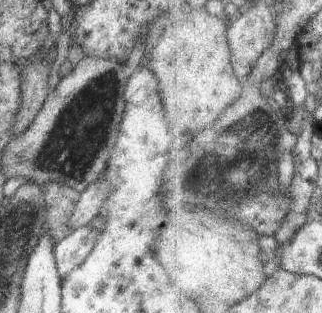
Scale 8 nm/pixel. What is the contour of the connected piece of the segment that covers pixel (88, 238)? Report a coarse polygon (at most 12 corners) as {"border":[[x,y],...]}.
{"border":[[72,230],[53,249],[59,278],[90,255],[97,233]]}

